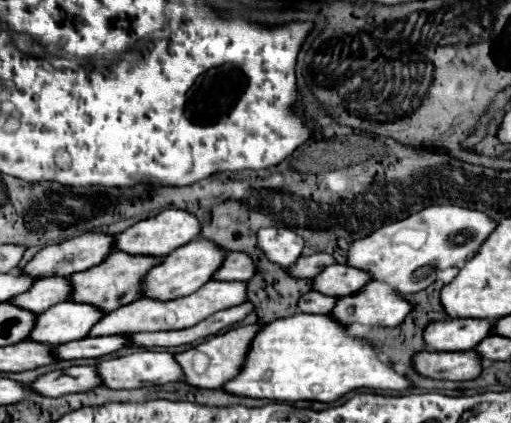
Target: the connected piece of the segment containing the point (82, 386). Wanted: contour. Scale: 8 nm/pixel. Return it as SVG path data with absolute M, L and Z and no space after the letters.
M71 366L65 370L53 370L45 376L37 378L33 384L37 394L57 398L71 392L87 392L91 388L101 386L101 380L97 380L97 368L95 366Z

